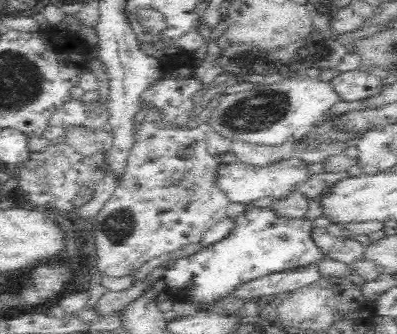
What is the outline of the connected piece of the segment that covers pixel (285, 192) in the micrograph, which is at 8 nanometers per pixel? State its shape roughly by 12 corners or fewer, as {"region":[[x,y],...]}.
{"region":[[300,156],[265,168],[221,166],[218,186],[229,201],[287,199],[311,180]]}

